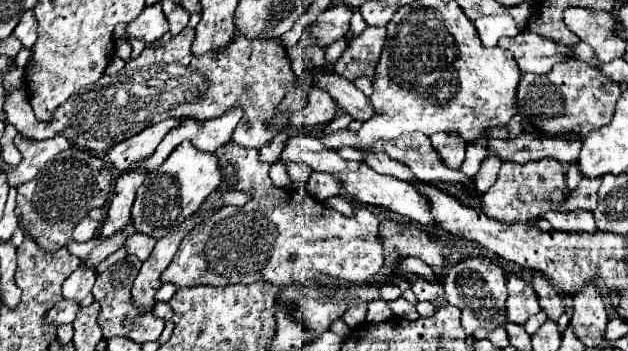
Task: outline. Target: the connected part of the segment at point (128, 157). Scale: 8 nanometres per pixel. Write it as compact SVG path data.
M168 118L164 122L158 122L146 130L142 130L138 136L132 136L130 140L122 140L122 144L116 144L106 152L104 156L112 166L116 166L120 172L124 172L130 164L138 160L146 160L146 156L152 156L158 148L158 144L164 140L164 136L180 126L186 118Z

